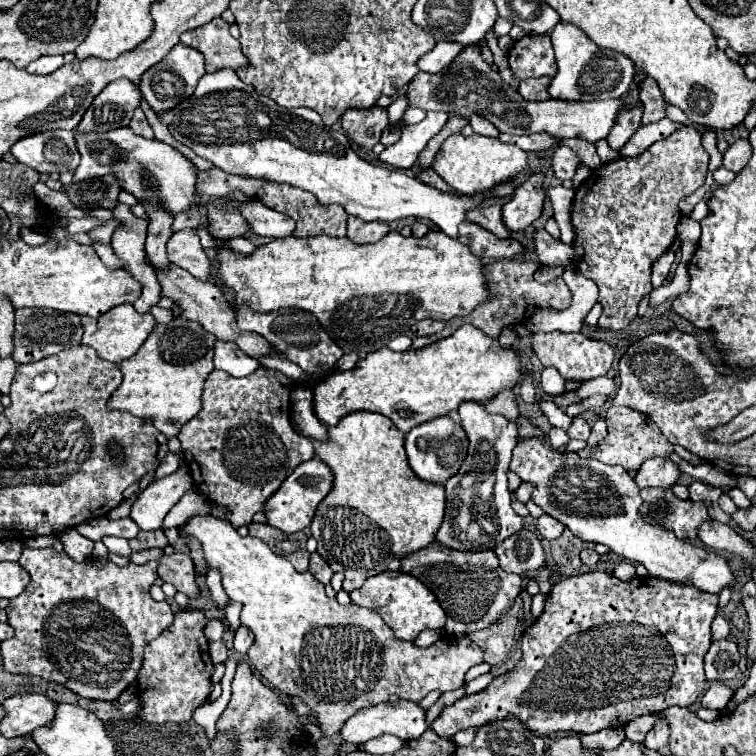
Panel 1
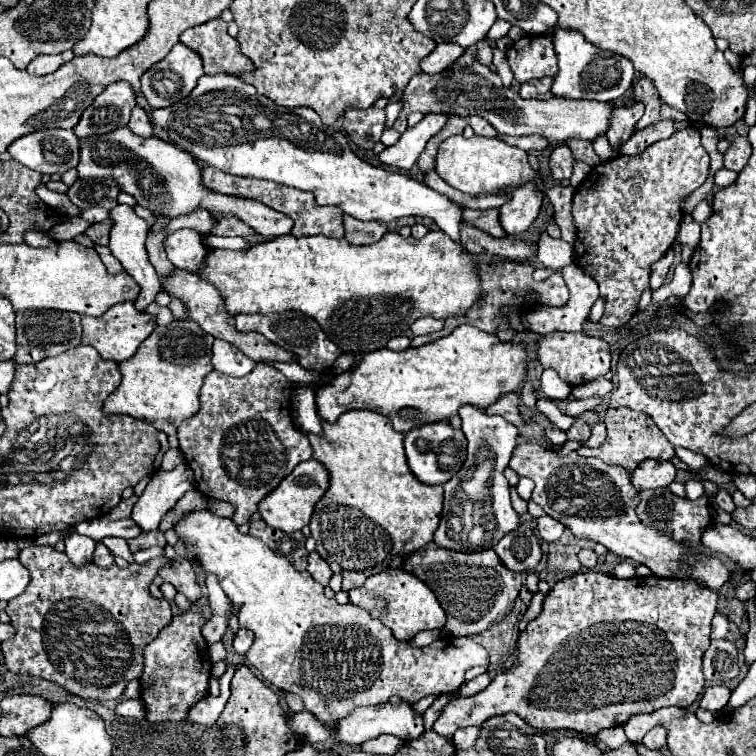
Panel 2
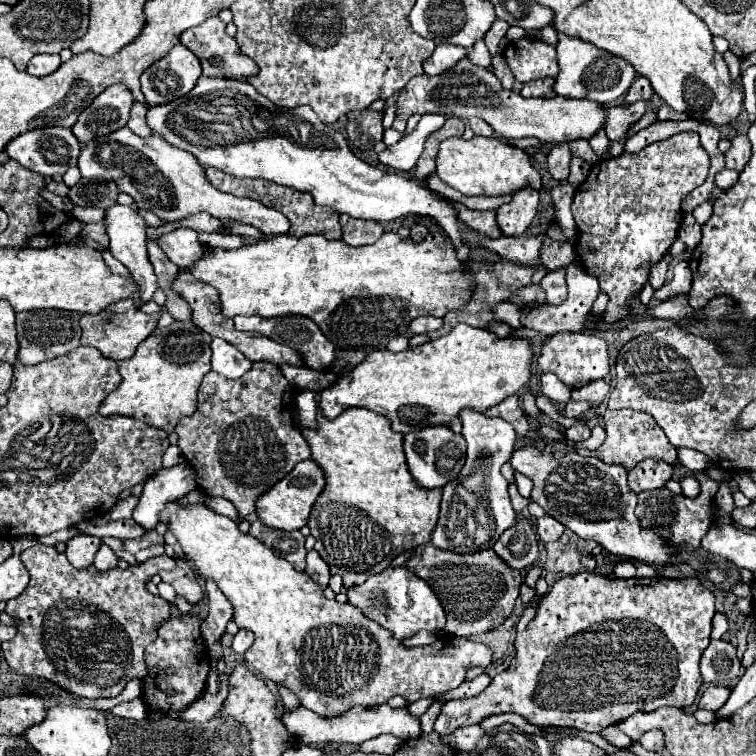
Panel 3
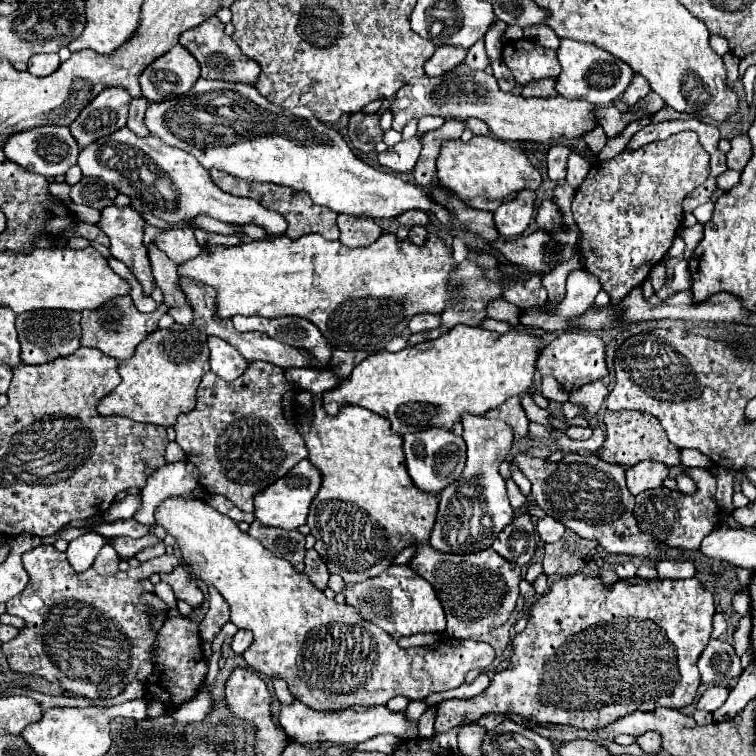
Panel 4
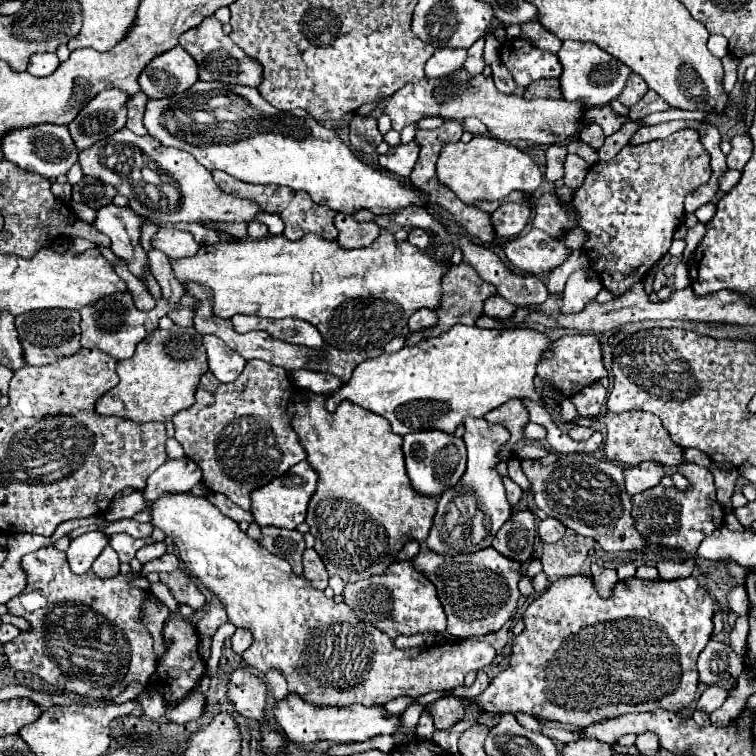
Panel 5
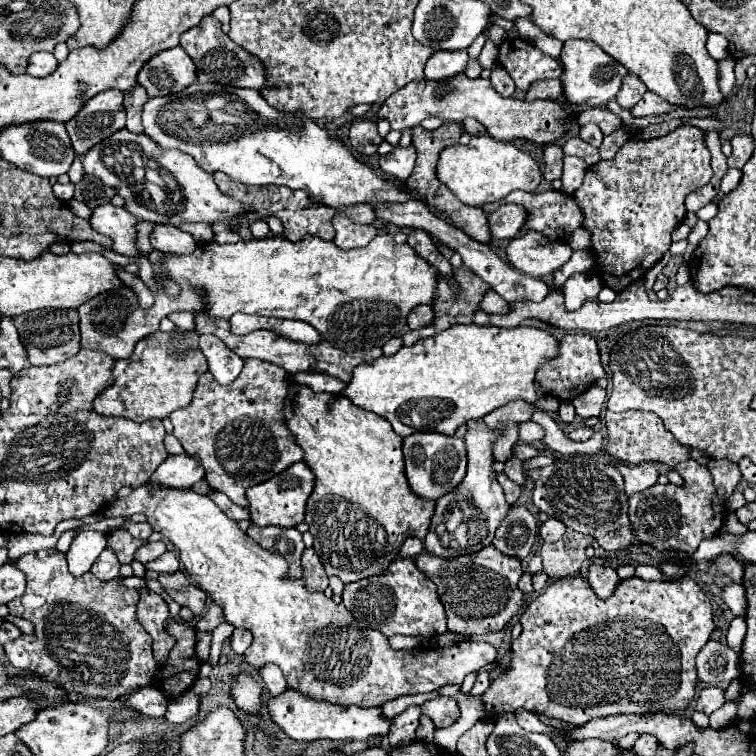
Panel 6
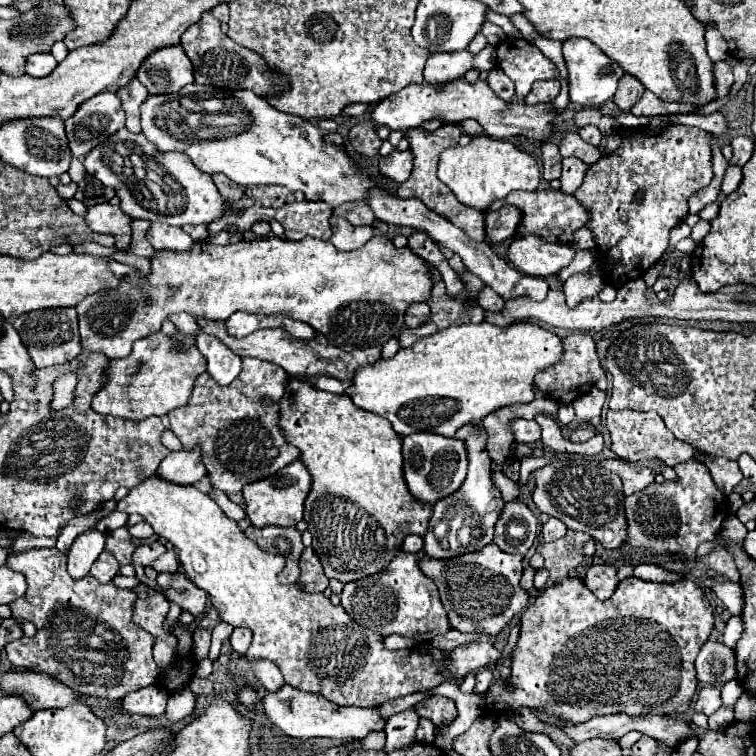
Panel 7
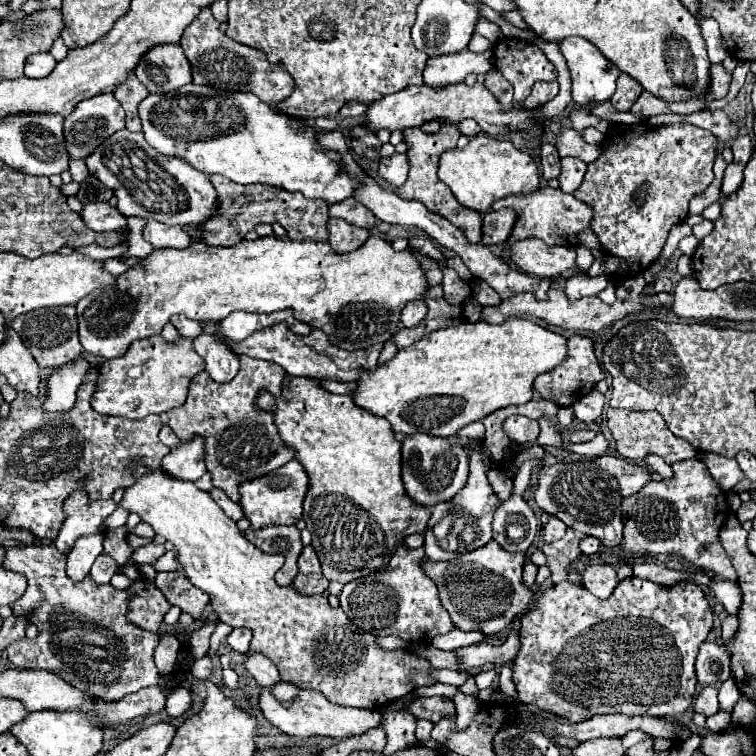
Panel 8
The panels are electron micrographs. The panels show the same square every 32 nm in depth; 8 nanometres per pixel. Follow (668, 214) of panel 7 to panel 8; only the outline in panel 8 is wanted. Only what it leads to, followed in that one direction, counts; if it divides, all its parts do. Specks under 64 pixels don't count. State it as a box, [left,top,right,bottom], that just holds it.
[574,124,718,284]

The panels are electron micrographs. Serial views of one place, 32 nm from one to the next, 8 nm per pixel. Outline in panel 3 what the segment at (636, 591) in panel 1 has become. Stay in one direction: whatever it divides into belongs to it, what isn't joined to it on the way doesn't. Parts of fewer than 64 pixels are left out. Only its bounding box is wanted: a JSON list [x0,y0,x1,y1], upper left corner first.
[434,572,716,736]

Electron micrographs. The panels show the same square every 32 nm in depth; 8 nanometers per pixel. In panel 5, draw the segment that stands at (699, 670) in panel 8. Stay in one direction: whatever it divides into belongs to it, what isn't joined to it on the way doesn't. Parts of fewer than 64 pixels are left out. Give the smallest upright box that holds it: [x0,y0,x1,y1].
[698,640,744,690]

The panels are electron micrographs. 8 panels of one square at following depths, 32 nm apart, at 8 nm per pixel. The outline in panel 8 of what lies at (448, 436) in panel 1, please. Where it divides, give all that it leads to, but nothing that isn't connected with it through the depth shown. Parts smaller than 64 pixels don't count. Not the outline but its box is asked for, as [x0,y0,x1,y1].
[402,434,468,506]

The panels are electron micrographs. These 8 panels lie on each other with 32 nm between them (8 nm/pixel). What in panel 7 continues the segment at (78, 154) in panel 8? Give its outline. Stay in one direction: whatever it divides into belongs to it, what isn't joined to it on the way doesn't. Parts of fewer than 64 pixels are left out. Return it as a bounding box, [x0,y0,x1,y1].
[66,92,124,158]

